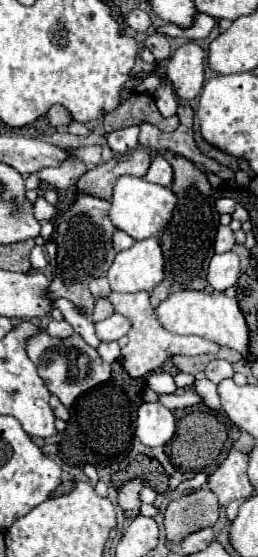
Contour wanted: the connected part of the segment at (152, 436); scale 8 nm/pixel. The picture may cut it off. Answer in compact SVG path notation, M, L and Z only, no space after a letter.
M142 403L136 413L136 437L146 447L158 447L172 439L176 419L162 403Z

